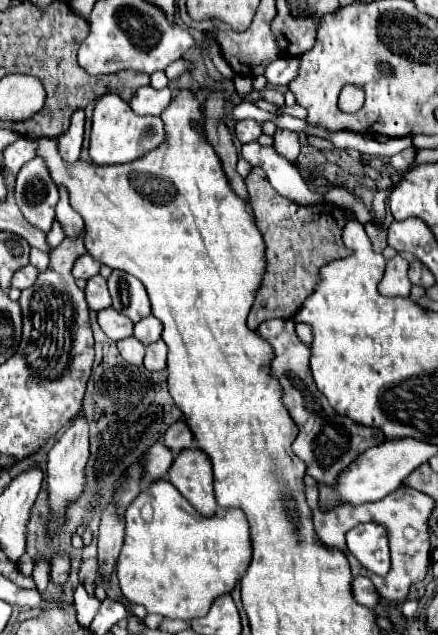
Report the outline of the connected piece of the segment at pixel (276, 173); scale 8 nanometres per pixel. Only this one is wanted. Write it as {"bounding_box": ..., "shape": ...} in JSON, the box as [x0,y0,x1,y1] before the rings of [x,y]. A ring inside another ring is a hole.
{"bounding_box":[241,141,325,207],"shape":[[[253,141],[253,143],[245,143],[241,147],[241,155],[243,155],[245,161],[249,161],[251,167],[261,167],[267,173],[273,189],[277,193],[281,193],[283,197],[291,199],[293,203],[311,207],[315,203],[325,201],[321,193],[315,193],[315,191],[307,189],[299,169],[291,161],[277,155],[275,149],[261,147],[259,143]]]}

